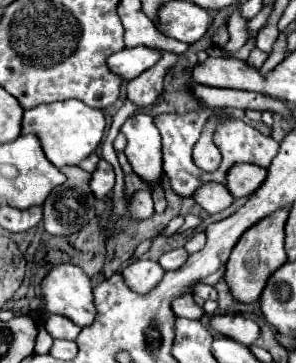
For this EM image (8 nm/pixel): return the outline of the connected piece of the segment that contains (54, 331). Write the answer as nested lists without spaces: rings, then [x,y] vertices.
[[[49,315],[45,321],[45,327],[53,335],[53,339],[69,339],[69,341],[75,341],[79,331],[81,331],[79,325],[71,323],[63,315]]]

